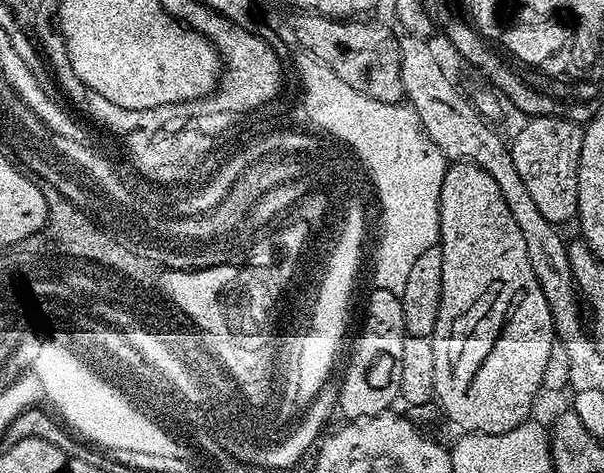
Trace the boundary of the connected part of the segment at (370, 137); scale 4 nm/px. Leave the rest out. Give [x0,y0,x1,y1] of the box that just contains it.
[299,57,449,296]

